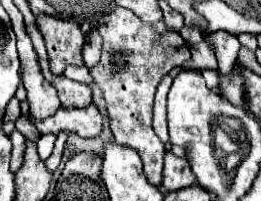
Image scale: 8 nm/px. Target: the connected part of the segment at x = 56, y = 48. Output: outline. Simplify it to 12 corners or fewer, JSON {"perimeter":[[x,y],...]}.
{"perimeter":[[38,16],[50,70],[84,66],[76,22]]}

